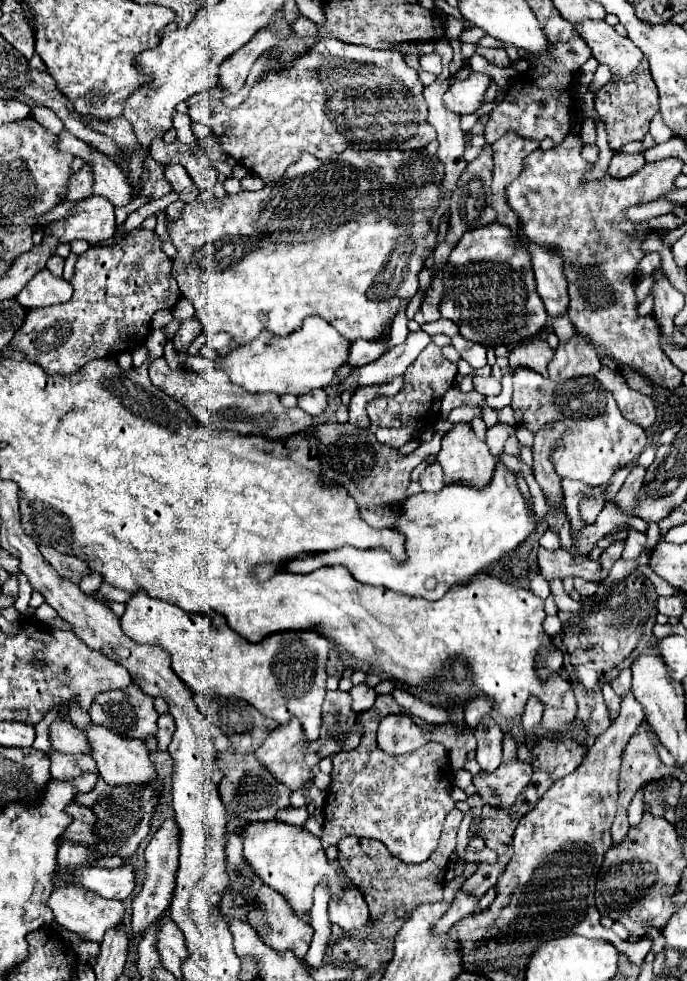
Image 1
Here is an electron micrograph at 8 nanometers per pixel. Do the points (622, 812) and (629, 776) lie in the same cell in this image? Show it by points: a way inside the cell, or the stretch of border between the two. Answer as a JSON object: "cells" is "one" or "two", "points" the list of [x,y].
{"cells":"one","points":[[627,794]]}

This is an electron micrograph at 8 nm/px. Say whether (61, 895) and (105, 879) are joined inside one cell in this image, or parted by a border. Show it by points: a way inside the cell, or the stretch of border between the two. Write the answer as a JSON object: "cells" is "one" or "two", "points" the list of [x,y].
{"cells":"two","points":[[75,868],[73,875],[75,881],[79,882],[79,885],[99,894],[102,898],[122,901]]}

